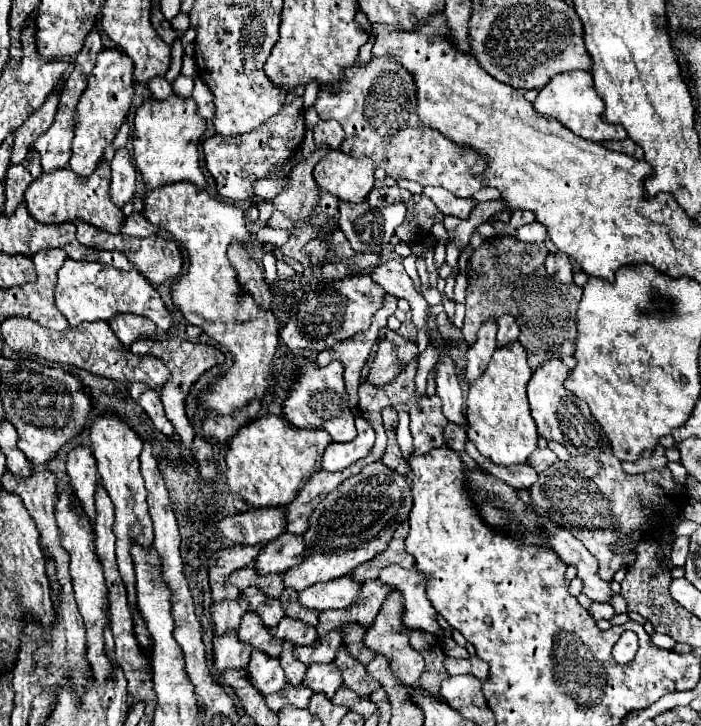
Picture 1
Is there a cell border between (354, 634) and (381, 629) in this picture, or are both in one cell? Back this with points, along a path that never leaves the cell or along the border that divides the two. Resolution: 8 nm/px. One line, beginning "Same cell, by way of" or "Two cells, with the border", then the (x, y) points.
Two cells, with the border (367, 627), (367, 634), (364, 638), (363, 645), (365, 645), (367, 649), (374, 651), (377, 655)

